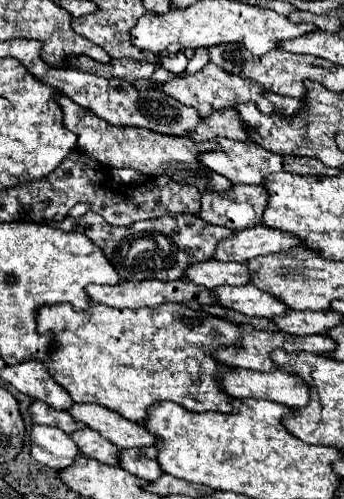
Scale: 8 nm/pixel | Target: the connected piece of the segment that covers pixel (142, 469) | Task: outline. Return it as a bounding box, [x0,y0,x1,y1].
[119,448,163,481]

